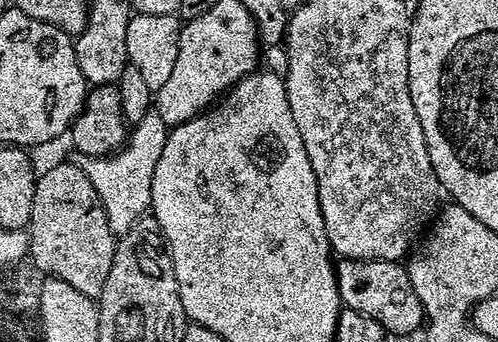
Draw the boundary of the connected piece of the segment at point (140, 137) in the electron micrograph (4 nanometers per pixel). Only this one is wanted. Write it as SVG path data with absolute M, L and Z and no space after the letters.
M152 108L140 123L132 127L125 145L116 154L108 158L91 158L84 163L84 172L95 184L95 192L99 192L99 200L107 212L109 227L114 235L126 234L140 218L146 217L150 209L151 176L155 176L155 164L159 164L168 135L163 116Z

